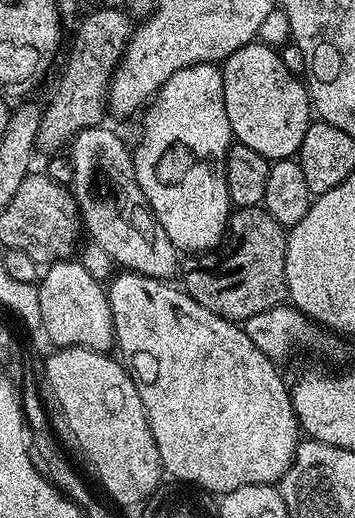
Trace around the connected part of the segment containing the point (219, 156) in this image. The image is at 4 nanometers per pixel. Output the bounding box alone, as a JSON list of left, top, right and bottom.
[132,64,234,254]

